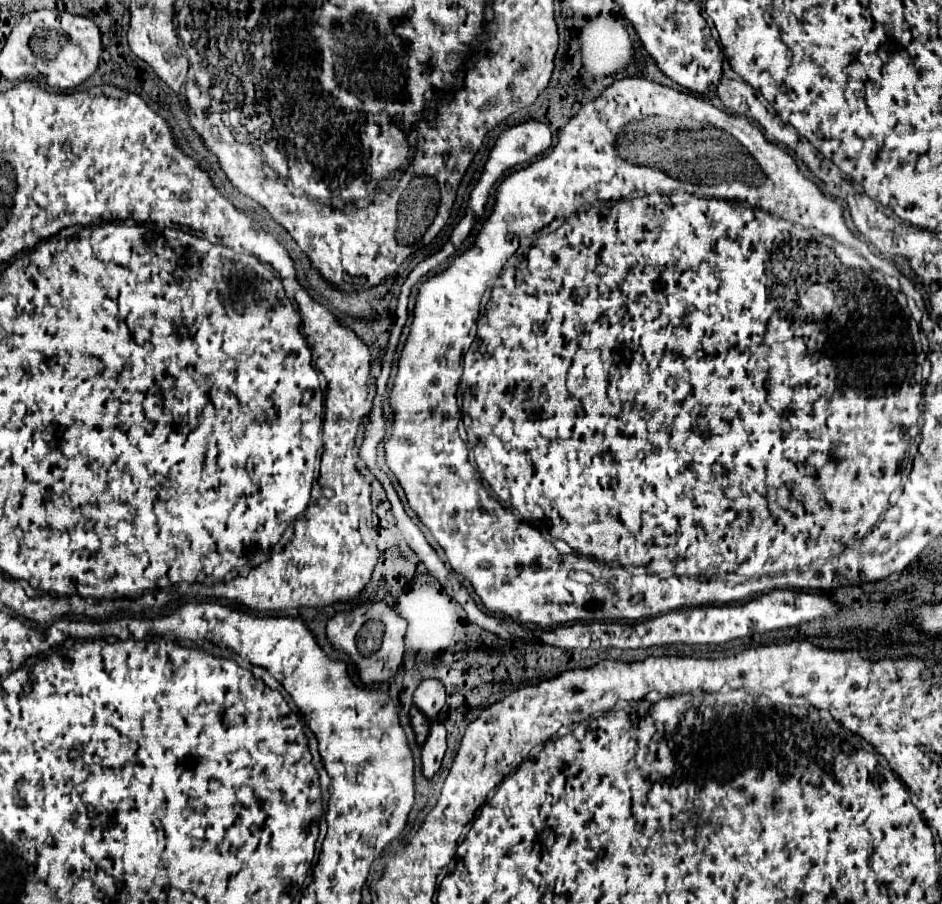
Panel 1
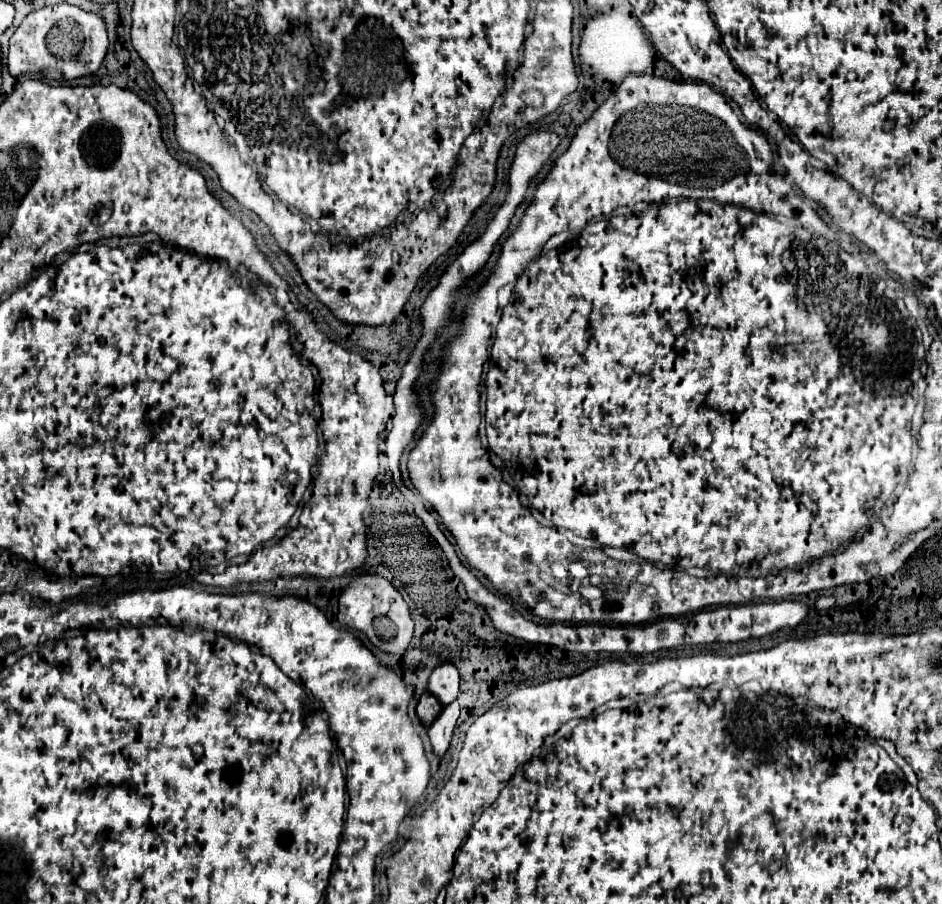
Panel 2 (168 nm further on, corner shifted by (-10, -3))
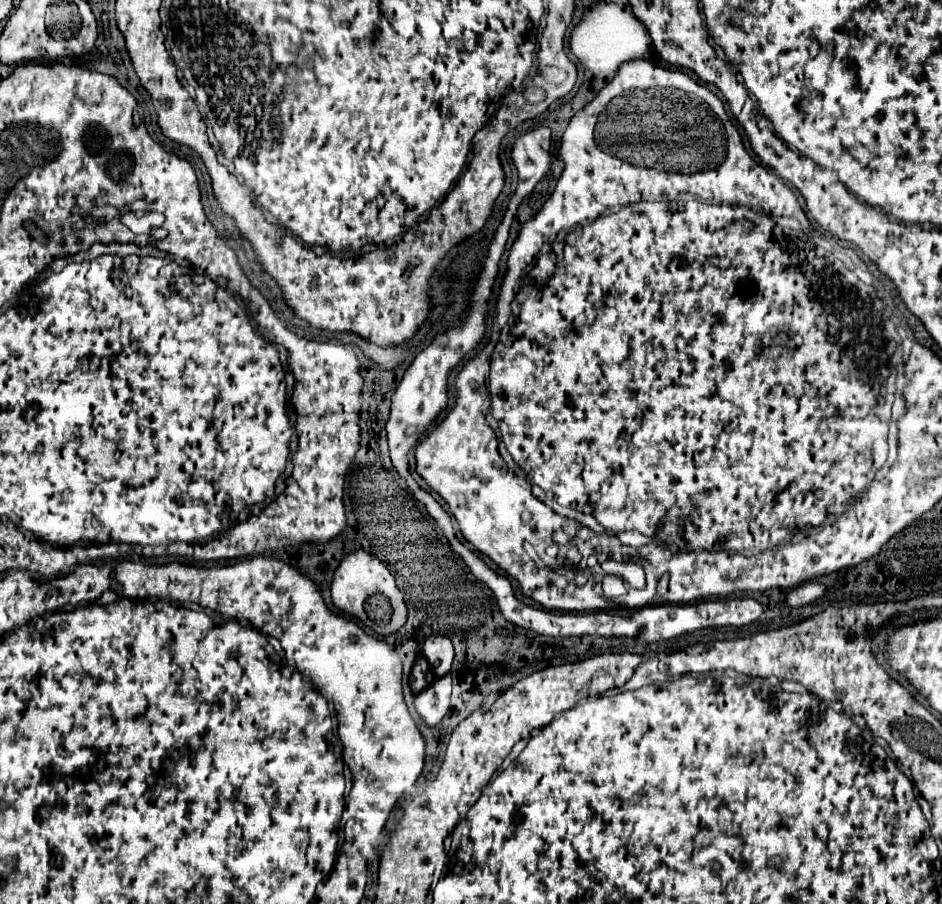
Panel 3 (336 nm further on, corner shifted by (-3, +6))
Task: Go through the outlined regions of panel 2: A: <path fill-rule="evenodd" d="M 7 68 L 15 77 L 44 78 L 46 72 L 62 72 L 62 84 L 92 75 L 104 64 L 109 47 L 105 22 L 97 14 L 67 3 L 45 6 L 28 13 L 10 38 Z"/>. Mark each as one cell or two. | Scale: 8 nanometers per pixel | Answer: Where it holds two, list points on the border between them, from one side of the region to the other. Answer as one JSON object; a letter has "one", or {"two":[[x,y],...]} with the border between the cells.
{"A":"one"}

